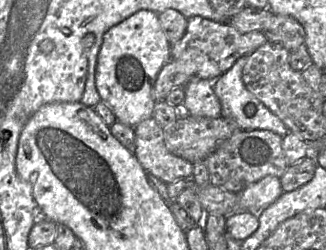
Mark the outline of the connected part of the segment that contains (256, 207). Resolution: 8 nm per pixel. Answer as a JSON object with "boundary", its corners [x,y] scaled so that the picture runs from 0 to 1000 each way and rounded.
{"boundary":[[[816,704],[730,772],[730,840],[794,860],[865,776],[859,712]]]}

